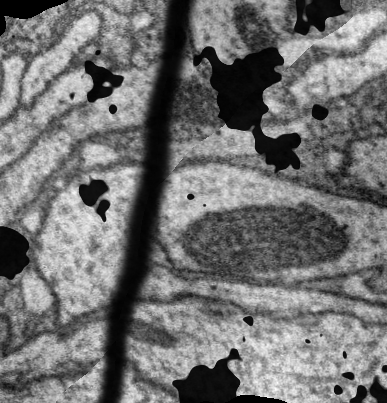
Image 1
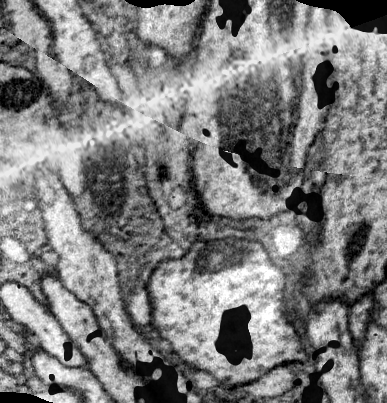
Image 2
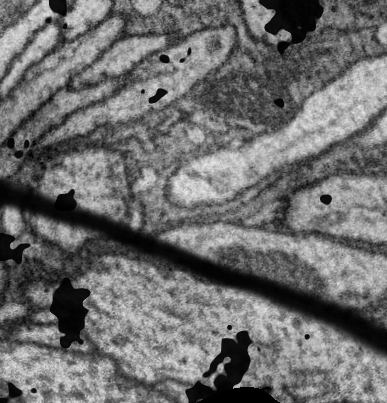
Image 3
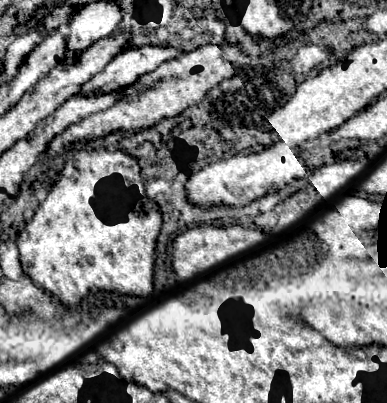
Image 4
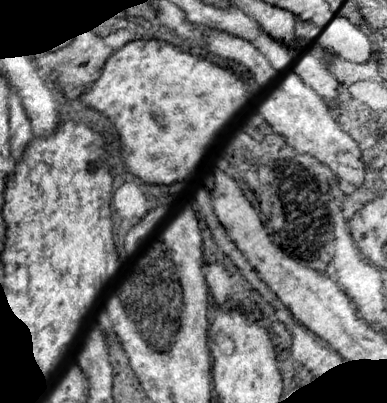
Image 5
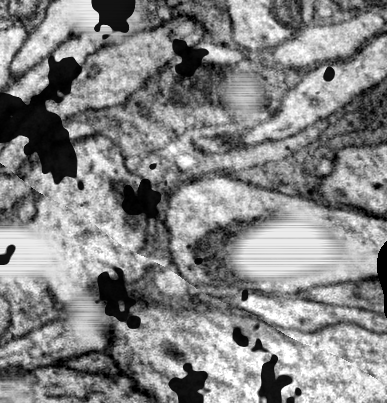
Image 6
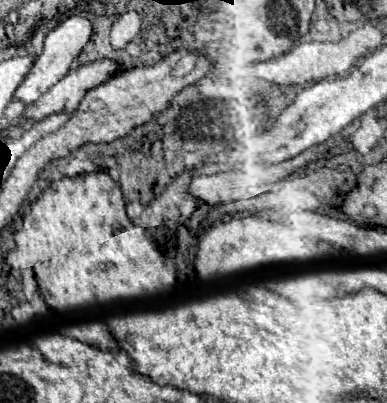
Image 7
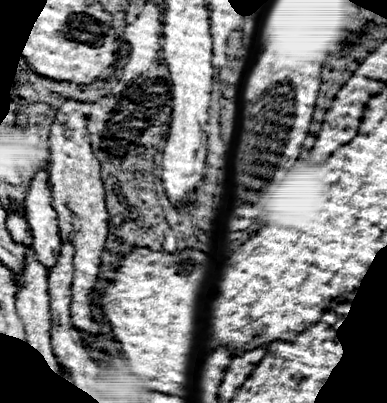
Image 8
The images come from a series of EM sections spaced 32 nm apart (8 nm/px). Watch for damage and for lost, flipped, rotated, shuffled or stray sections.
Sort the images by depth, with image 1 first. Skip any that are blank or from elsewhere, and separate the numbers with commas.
1, 2, 6, 7, 5, 8, 4, 3

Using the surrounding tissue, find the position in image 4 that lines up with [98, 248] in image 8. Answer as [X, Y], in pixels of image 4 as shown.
[116, 129]

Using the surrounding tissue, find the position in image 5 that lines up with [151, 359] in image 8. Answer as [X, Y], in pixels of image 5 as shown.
[159, 61]

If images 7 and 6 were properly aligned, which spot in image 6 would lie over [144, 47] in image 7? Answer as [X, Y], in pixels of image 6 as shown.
[146, 12]

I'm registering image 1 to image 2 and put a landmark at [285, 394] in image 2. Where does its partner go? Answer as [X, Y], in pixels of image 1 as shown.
[25, 303]

